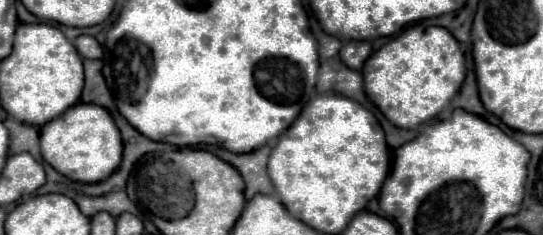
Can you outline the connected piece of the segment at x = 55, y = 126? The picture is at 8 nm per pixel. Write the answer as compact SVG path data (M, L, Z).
M76 103L40 129L40 149L44 161L68 179L98 183L118 169L122 159L122 137L104 107L94 103Z

